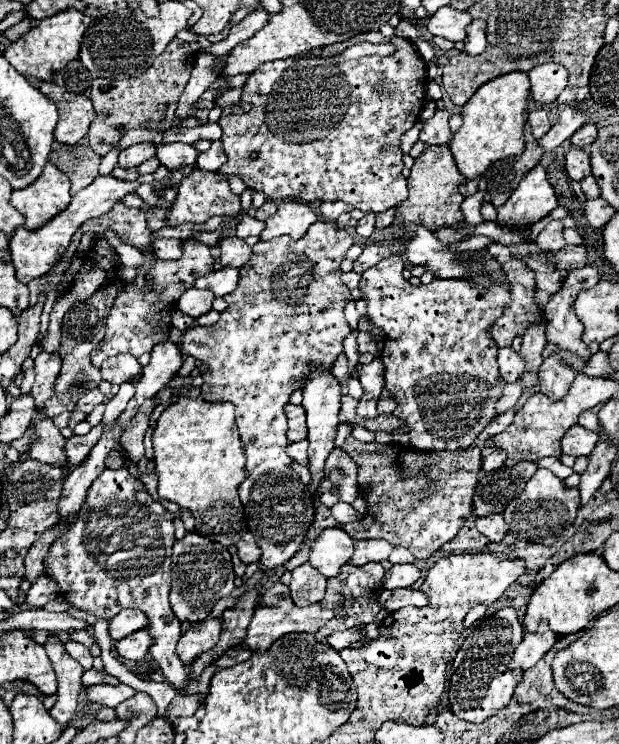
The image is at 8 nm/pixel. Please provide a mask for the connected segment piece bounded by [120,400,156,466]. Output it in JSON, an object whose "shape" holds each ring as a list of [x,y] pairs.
{"shape":[[[144,402],[140,406],[140,410],[136,412],[136,416],[132,418],[132,422],[128,424],[128,428],[122,432],[120,436],[120,446],[126,450],[128,454],[128,460],[136,466],[136,462],[140,458],[144,458],[144,432],[148,428],[148,420],[150,420],[150,414],[152,410],[156,408],[156,402]]]}

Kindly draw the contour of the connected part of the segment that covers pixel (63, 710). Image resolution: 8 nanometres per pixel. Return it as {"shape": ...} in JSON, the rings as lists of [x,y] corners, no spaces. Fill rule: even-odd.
{"shape":[[[50,634],[50,640],[48,640],[48,644],[44,644],[44,648],[48,652],[48,658],[50,658],[50,662],[56,670],[56,678],[58,678],[58,692],[56,692],[58,700],[50,712],[54,712],[54,718],[58,716],[56,718],[58,724],[62,728],[66,728],[78,708],[78,694],[82,690],[80,676],[82,676],[84,668],[66,654],[66,650],[62,648],[62,642],[56,634]]]}

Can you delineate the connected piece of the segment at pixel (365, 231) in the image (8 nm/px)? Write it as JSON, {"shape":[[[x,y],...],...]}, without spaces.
{"shape":[[[368,212],[362,220],[358,220],[358,226],[356,226],[356,232],[360,234],[360,236],[364,236],[364,238],[368,238],[368,236],[372,236],[372,232],[374,232],[374,214],[372,212]]]}

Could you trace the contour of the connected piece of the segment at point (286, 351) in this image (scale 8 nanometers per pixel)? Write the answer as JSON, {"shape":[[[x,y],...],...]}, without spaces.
{"shape":[[[324,220],[314,222],[300,240],[280,236],[270,242],[258,242],[252,246],[250,262],[240,268],[236,290],[224,296],[228,306],[220,312],[220,320],[212,326],[188,328],[182,334],[182,354],[194,356],[208,366],[200,396],[206,402],[232,402],[236,406],[236,424],[246,450],[246,480],[238,486],[238,496],[248,518],[248,530],[256,534],[256,542],[262,550],[260,566],[264,570],[284,566],[298,552],[314,520],[314,498],[294,472],[294,460],[286,454],[288,426],[284,406],[292,390],[302,388],[310,366],[322,370],[332,368],[342,352],[342,340],[350,334],[350,326],[344,318],[344,304],[350,300],[350,290],[340,280],[340,262],[352,244],[352,236],[344,228]]]}

